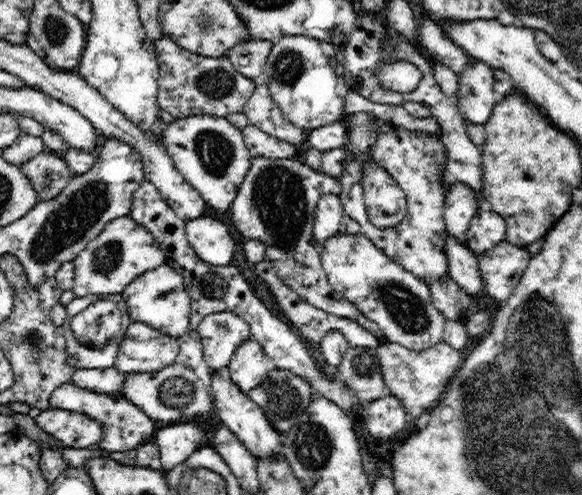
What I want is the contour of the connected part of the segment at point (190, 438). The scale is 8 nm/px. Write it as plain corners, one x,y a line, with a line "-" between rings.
195,420
163,427
155,432
153,441
157,443
161,467
164,472
183,463
203,443
205,430

